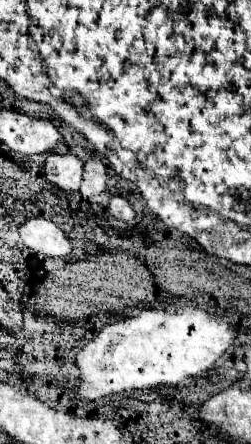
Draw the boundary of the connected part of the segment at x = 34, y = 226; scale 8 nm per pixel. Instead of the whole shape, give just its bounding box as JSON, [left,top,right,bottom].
[21,217,73,259]

